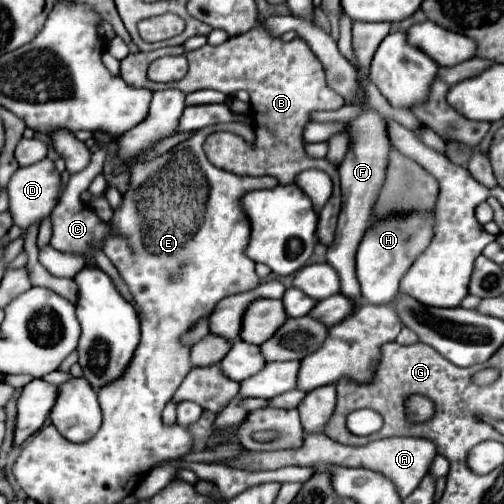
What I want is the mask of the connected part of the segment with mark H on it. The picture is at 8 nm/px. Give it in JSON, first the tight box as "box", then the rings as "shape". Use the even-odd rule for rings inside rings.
{"box":[356,212,434,304],"shape":[[[434,212],[408,214],[406,218],[384,218],[368,226],[358,252],[356,252],[356,276],[362,288],[362,298],[368,304],[388,304],[398,294],[398,284],[408,272],[412,262],[428,248],[434,234]]]}

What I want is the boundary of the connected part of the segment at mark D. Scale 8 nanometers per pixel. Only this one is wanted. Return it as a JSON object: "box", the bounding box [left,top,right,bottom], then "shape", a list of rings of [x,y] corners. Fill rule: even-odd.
{"box":[6,158,62,230],"shape":[[[44,158],[38,164],[18,168],[6,190],[10,196],[10,212],[12,212],[14,224],[18,224],[20,228],[26,230],[28,226],[42,222],[52,214],[52,210],[58,204],[58,198],[62,194],[62,178],[60,178],[60,172],[56,172],[54,162]]]}

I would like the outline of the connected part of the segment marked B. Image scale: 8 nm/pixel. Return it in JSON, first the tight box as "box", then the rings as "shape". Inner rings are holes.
{"box":[120,26,346,248],"shape":[[[256,26],[254,30],[228,38],[220,46],[202,46],[198,50],[186,50],[184,46],[172,46],[172,48],[162,48],[154,52],[138,52],[130,54],[120,62],[120,72],[122,80],[128,86],[134,88],[146,88],[146,90],[162,90],[162,88],[178,88],[184,94],[212,88],[218,90],[226,96],[236,94],[238,90],[246,90],[250,94],[250,104],[252,112],[256,116],[254,124],[254,142],[246,142],[242,136],[236,136],[232,132],[216,132],[210,134],[204,142],[204,152],[208,160],[228,172],[240,174],[240,176],[274,176],[282,185],[295,183],[296,176],[308,168],[318,168],[324,170],[332,182],[334,182],[334,192],[330,200],[324,204],[320,210],[320,220],[318,220],[318,242],[324,244],[326,248],[334,240],[334,230],[340,214],[340,182],[338,182],[338,168],[336,164],[328,162],[326,158],[310,158],[304,150],[306,140],[304,140],[304,128],[310,122],[310,114],[316,110],[338,110],[340,106],[346,104],[346,100],[330,90],[326,86],[326,76],[320,60],[316,54],[310,50],[310,46],[302,38],[294,38],[292,42],[284,42],[278,36],[272,36],[266,28]],[[184,54],[188,58],[188,74],[180,82],[172,84],[156,84],[146,78],[146,68],[152,60],[162,58],[162,56],[180,56]]]}

